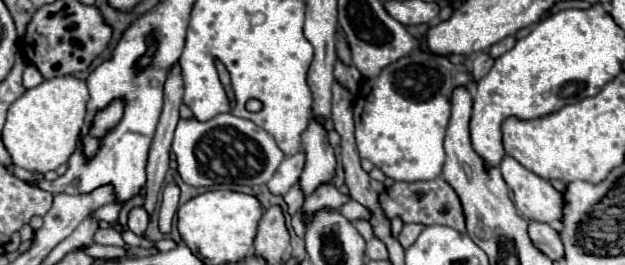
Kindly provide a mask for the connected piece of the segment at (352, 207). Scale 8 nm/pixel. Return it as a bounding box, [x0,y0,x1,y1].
[340,200,370,222]

